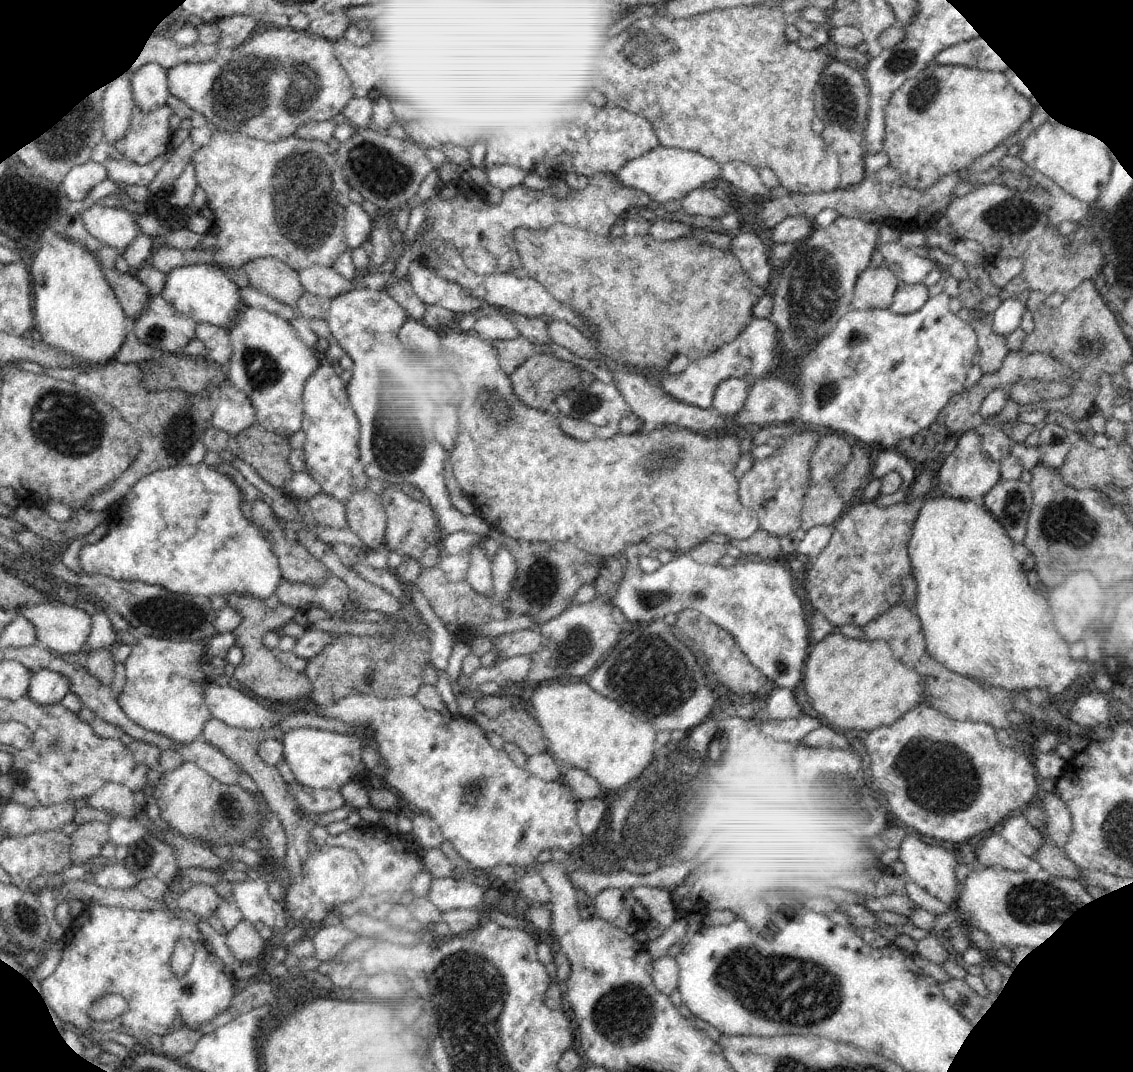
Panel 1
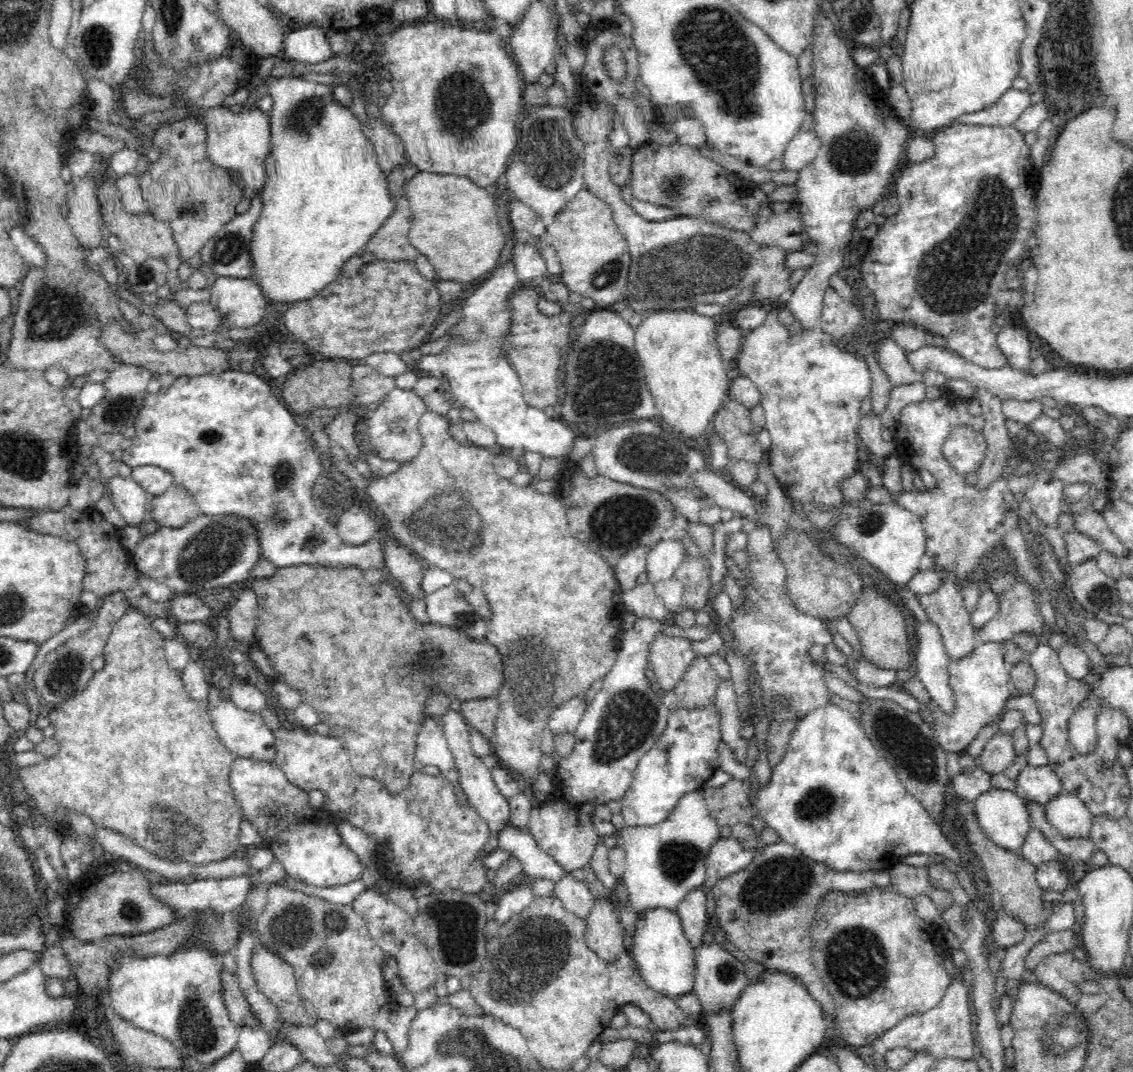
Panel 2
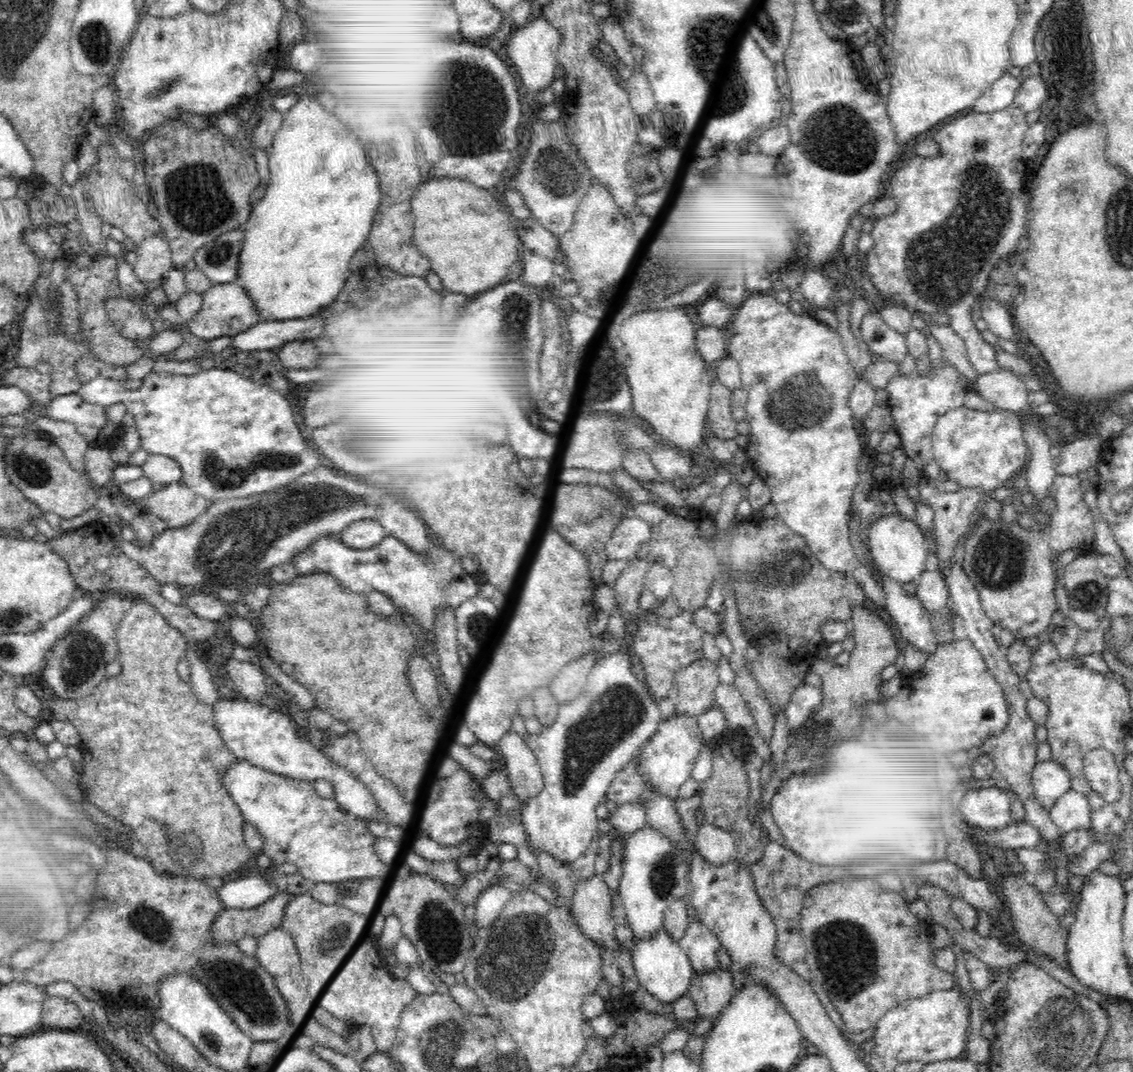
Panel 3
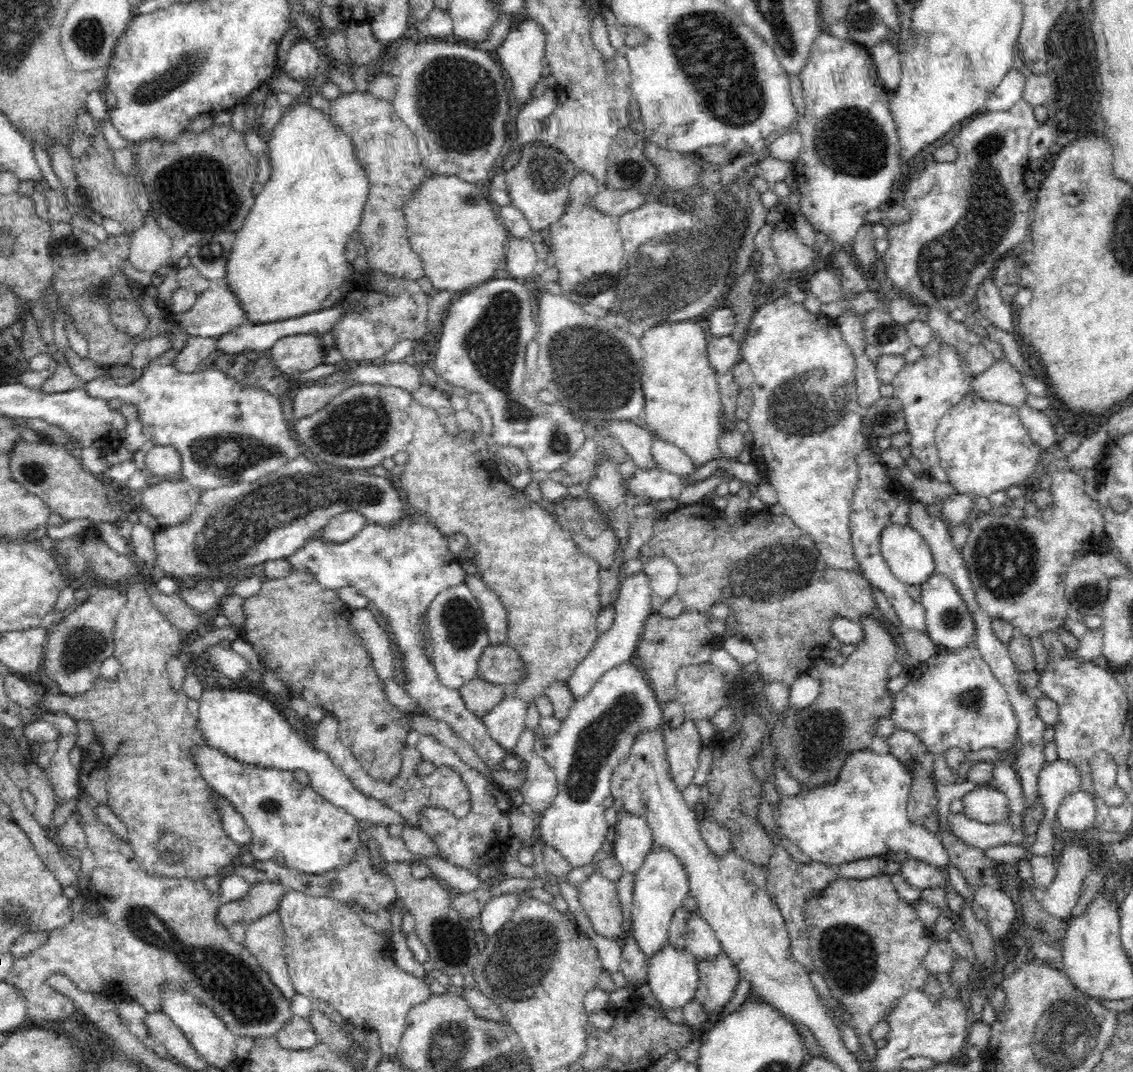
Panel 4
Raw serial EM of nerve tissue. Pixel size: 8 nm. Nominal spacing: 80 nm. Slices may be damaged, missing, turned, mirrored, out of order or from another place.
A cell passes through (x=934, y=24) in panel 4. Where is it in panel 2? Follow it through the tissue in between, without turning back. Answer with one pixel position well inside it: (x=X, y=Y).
(x=964, y=39)

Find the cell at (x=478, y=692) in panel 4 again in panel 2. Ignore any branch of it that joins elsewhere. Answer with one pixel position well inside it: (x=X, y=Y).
(x=481, y=713)

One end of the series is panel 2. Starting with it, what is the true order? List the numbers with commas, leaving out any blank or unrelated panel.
2, 1, 3, 4

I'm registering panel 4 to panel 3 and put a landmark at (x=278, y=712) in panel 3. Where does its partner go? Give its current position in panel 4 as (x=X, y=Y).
(x=262, y=705)

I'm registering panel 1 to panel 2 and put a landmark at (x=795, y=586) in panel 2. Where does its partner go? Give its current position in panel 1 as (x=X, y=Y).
(x=366, y=656)

